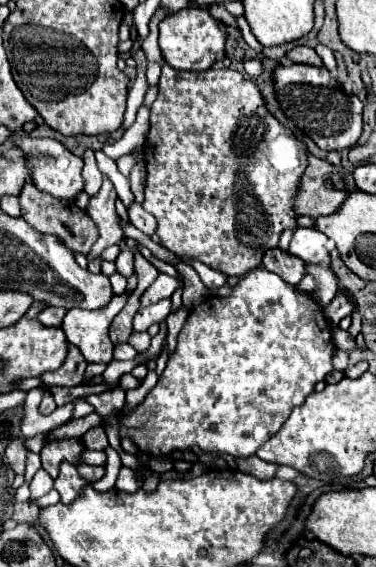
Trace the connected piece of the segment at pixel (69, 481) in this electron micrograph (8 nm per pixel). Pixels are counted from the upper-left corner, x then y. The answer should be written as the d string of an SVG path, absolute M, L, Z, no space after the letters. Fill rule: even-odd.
M63 461L61 469L59 469L59 475L53 481L53 489L59 491L61 501L63 503L71 503L79 495L79 491L81 491L83 485L85 485L85 479L79 477L75 465Z

